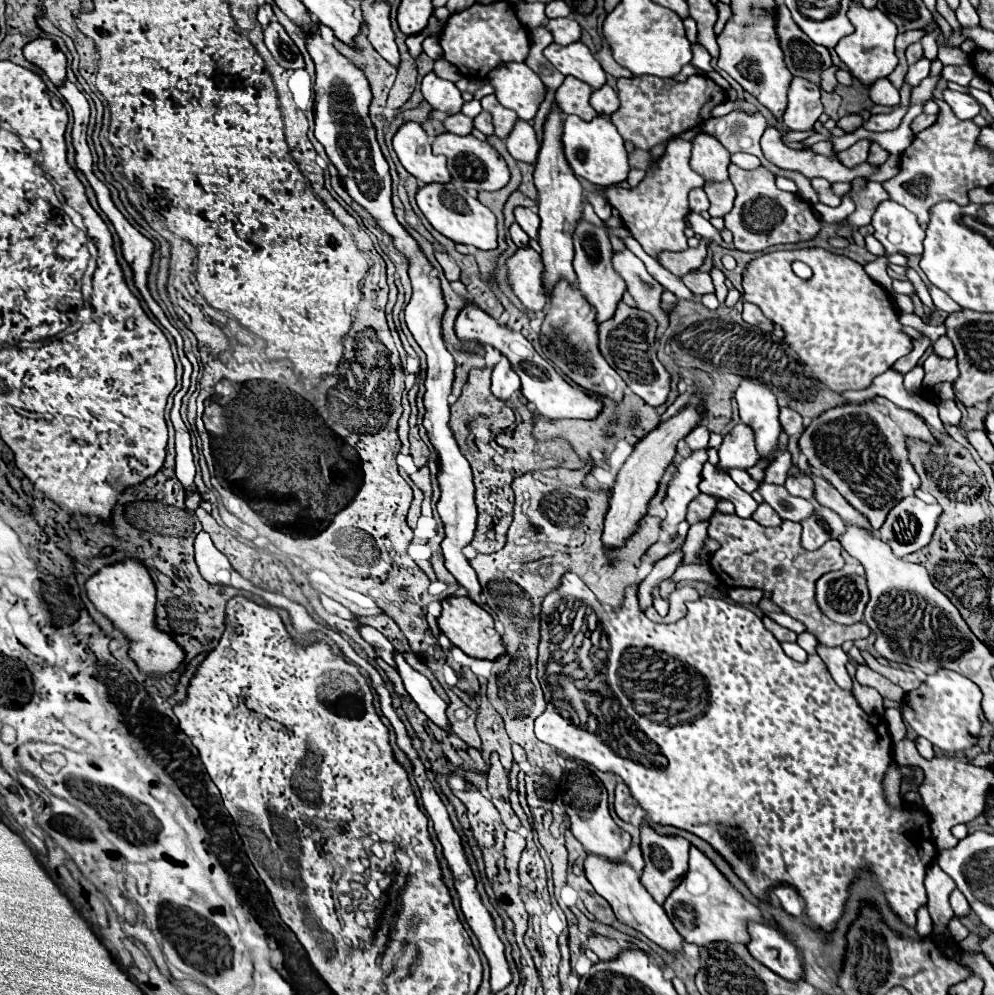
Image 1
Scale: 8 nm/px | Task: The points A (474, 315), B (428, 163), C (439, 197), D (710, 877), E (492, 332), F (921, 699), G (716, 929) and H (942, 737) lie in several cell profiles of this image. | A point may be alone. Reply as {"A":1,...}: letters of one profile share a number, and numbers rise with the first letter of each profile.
{"A":1,"B":2,"C":3,"D":4,"E":1,"F":5,"G":4,"H":5}

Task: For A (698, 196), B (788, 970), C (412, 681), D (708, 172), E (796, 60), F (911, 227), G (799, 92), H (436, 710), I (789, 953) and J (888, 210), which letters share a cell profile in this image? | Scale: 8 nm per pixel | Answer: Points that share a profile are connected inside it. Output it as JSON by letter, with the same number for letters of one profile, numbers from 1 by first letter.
{"A":1,"B":2,"C":3,"D":4,"E":5,"F":6,"G":7,"H":3,"I":2,"J":6}

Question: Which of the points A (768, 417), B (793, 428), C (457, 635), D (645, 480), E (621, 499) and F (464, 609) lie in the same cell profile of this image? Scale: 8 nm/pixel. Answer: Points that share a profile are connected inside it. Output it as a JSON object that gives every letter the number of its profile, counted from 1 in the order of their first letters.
{"A":1,"B":2,"C":3,"D":4,"E":4,"F":3}

